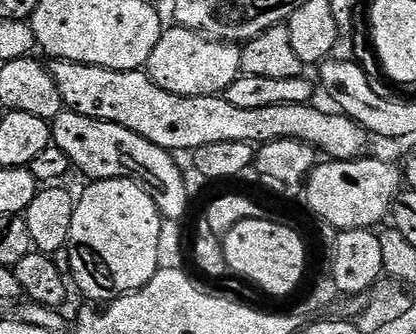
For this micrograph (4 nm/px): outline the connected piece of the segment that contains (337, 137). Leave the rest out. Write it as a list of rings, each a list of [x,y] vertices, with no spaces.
[[[55,59],[49,64],[63,104],[84,117],[124,125],[132,133],[140,133],[152,145],[171,153],[193,153],[216,141],[244,141],[261,145],[277,139],[298,139],[322,151],[334,161],[360,159],[367,154],[368,133],[356,121],[333,110],[321,111],[310,103],[300,105],[268,105],[268,109],[239,109],[222,95],[177,95],[160,89],[145,70],[113,71],[96,65]]]

